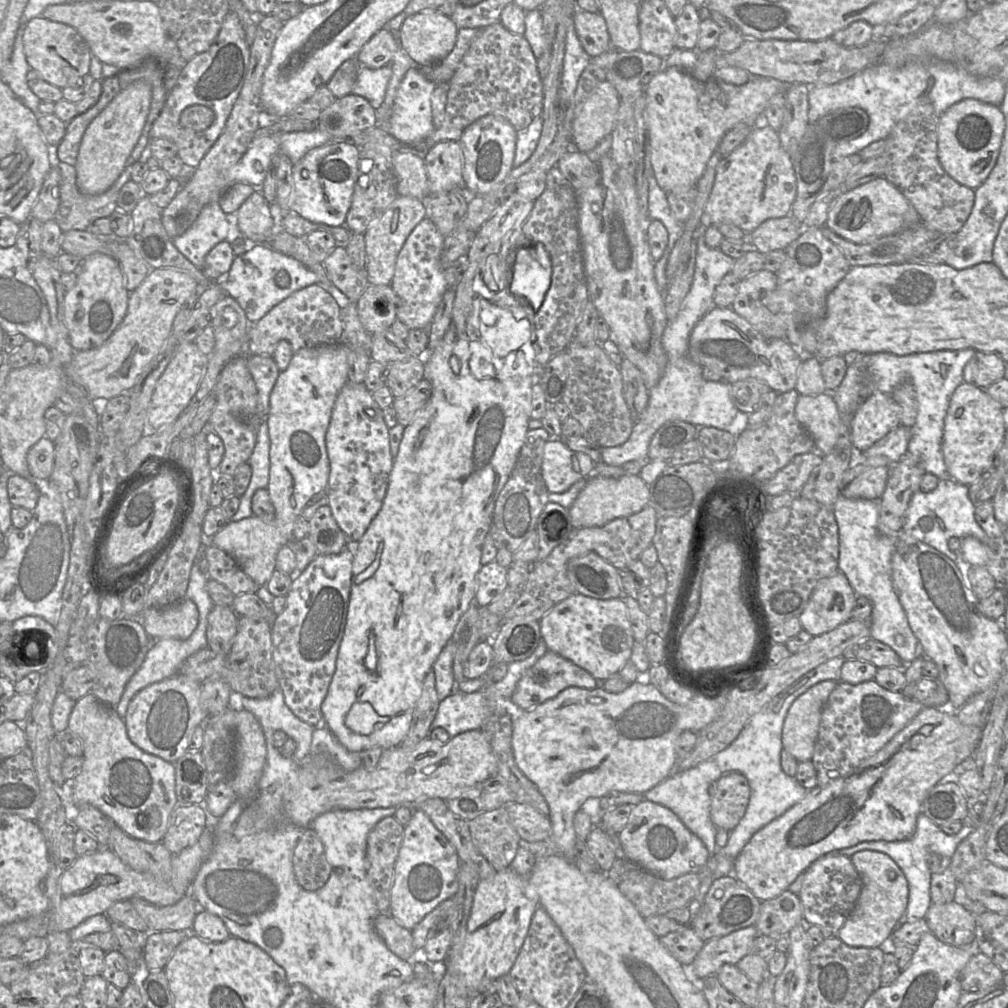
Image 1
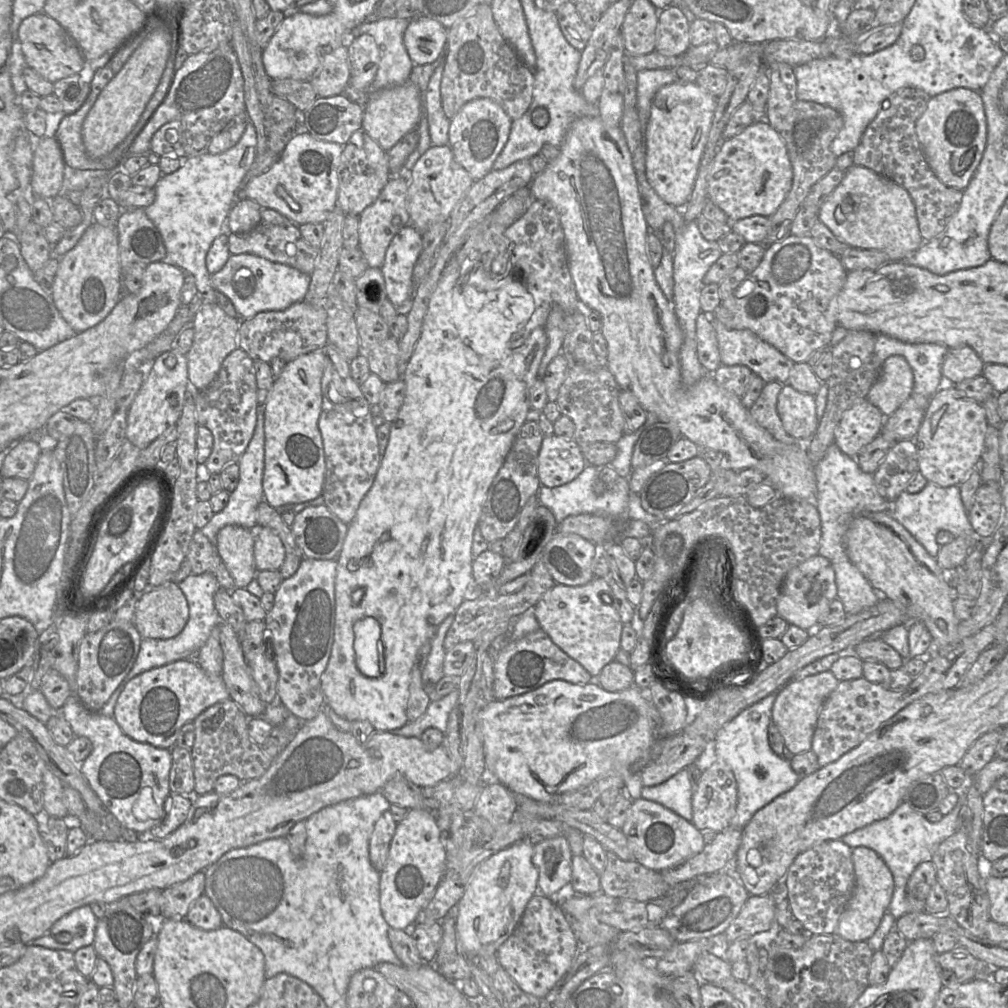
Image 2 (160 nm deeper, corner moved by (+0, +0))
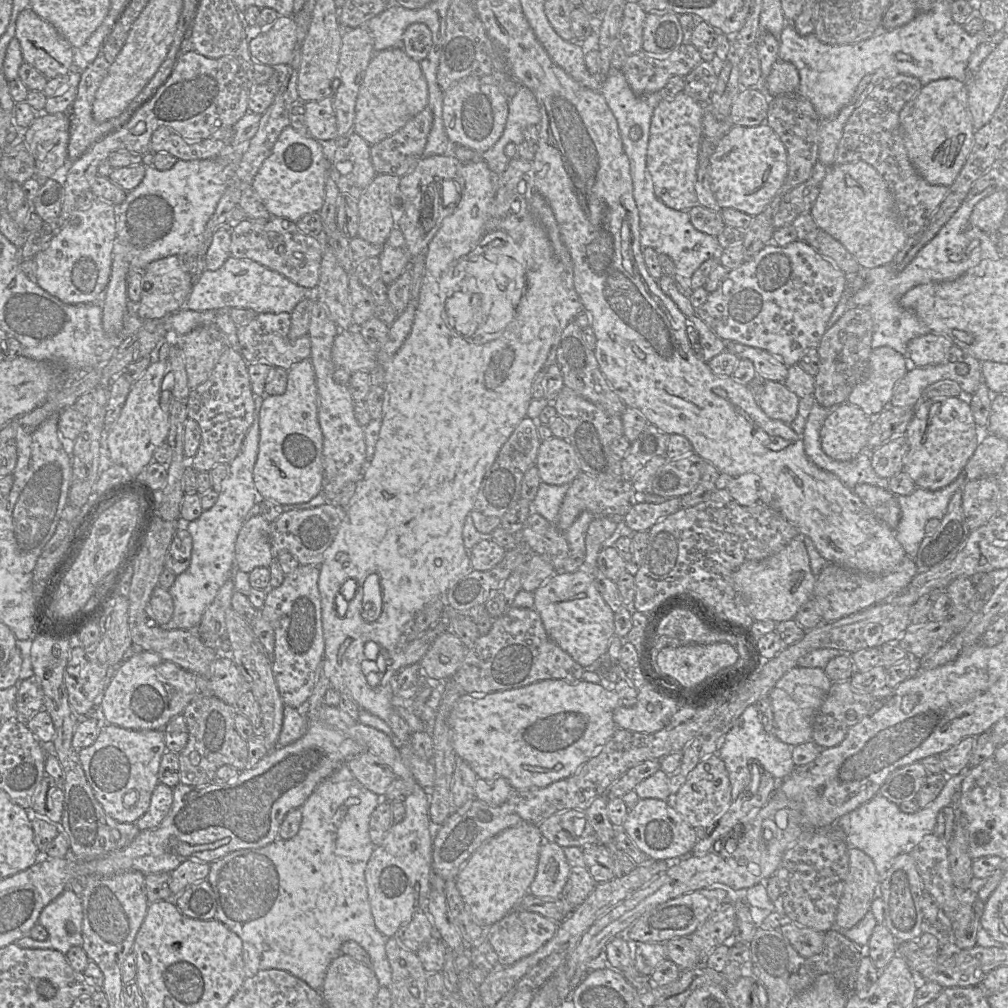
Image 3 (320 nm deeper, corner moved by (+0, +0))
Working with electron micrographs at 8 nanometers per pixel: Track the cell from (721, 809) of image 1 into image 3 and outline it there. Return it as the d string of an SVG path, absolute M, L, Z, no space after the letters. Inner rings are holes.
M712 754L700 761L678 792L672 796L670 803L694 829L706 829L716 823L732 803L731 784L722 759L717 754Z

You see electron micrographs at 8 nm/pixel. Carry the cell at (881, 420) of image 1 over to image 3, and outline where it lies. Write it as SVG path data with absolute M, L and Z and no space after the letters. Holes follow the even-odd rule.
M845 402L835 407L823 422L820 431L822 450L836 461L853 460L866 449L871 426L870 416Z

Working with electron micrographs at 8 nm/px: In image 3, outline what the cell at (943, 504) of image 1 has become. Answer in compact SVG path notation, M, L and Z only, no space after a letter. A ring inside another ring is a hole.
M962 472L952 483L942 489L930 491L917 487L907 496L897 496L901 519L895 535L909 557L915 560L918 554L919 547L926 536L926 522L931 518L942 519L951 497L965 481Z

